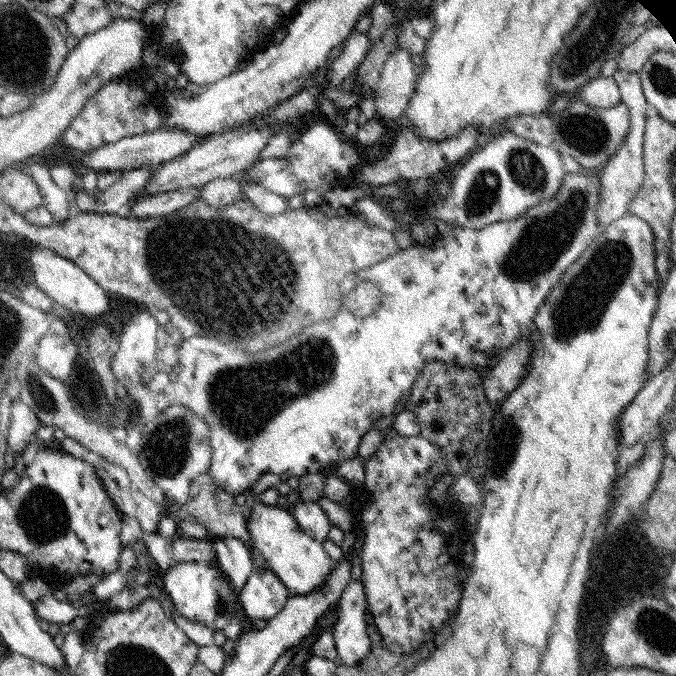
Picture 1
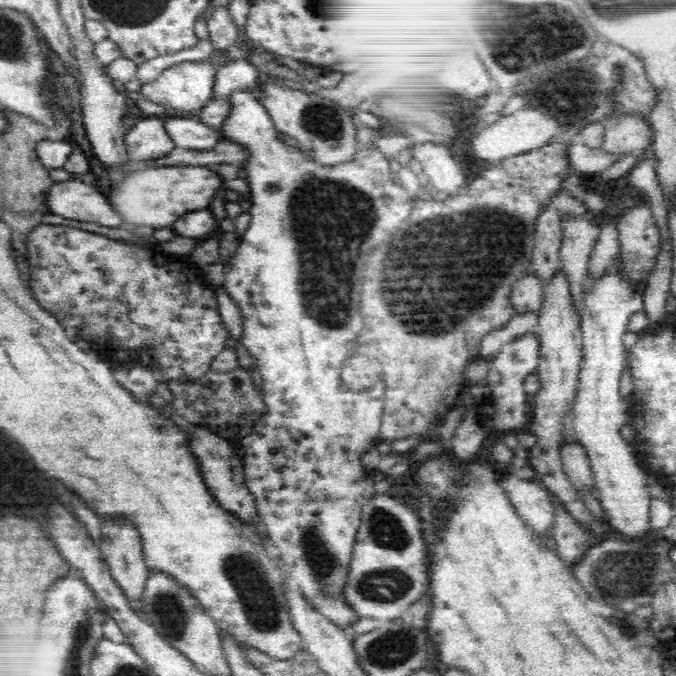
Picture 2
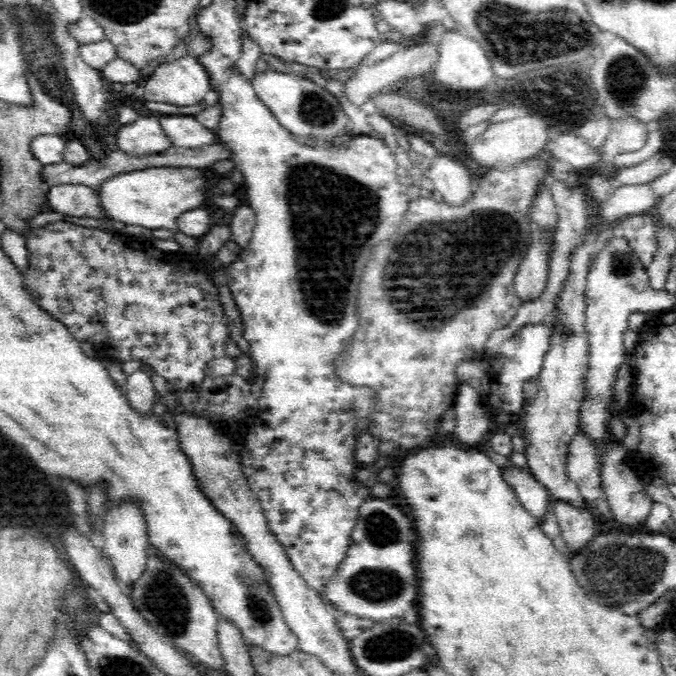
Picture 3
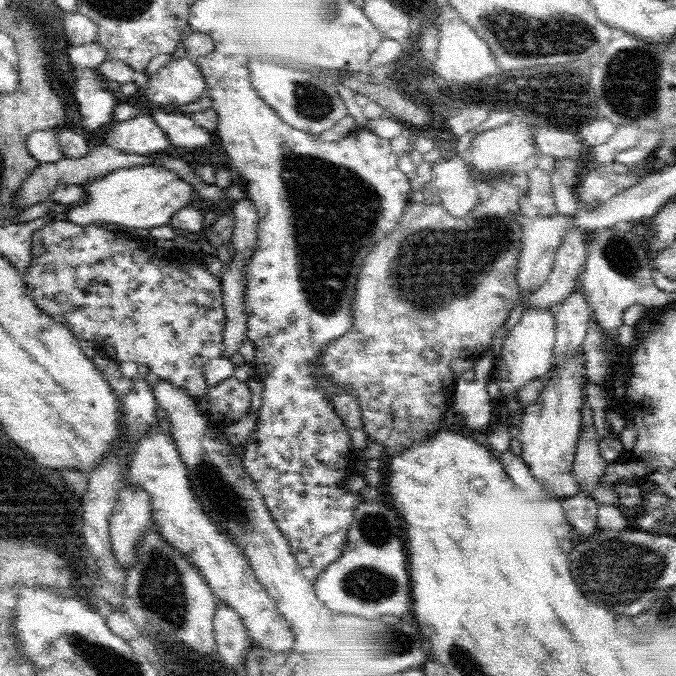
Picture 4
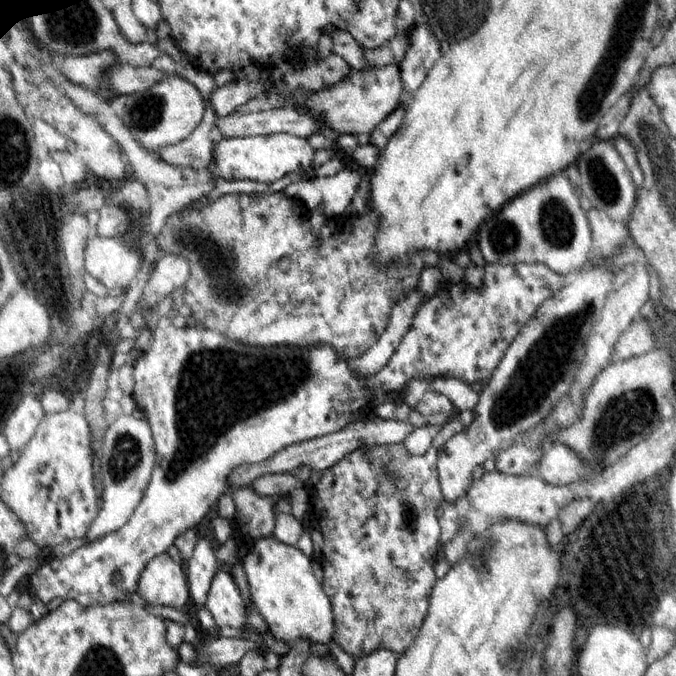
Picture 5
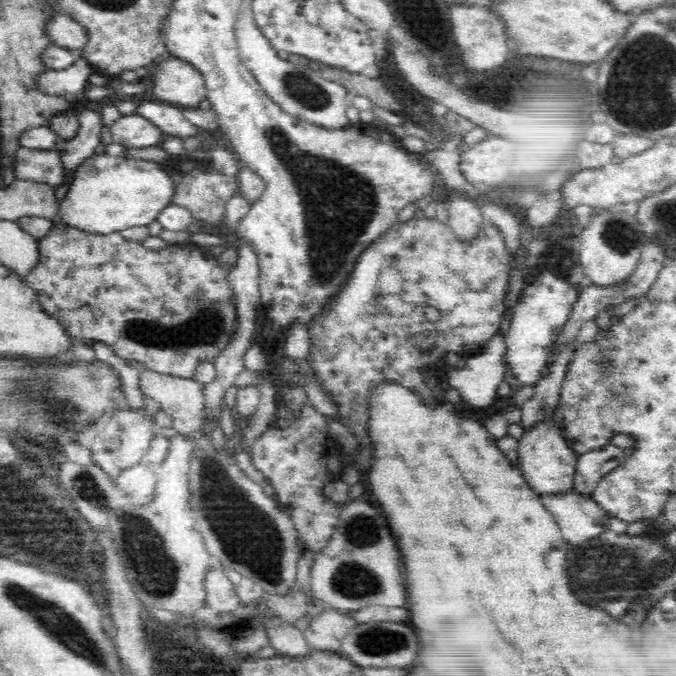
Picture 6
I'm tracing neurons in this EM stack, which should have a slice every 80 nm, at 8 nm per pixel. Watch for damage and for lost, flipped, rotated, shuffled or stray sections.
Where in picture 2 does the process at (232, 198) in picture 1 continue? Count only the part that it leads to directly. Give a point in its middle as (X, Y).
(528, 292)

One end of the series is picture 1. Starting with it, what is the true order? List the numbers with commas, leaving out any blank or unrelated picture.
1, 2, 3, 4, 5, 6

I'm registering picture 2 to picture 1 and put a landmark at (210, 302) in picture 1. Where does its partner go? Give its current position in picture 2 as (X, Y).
(433, 245)

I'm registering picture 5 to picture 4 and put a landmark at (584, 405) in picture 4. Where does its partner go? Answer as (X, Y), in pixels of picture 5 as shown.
(308, 85)

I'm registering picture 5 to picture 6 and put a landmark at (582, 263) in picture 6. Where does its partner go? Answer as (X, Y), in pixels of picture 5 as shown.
(177, 140)

